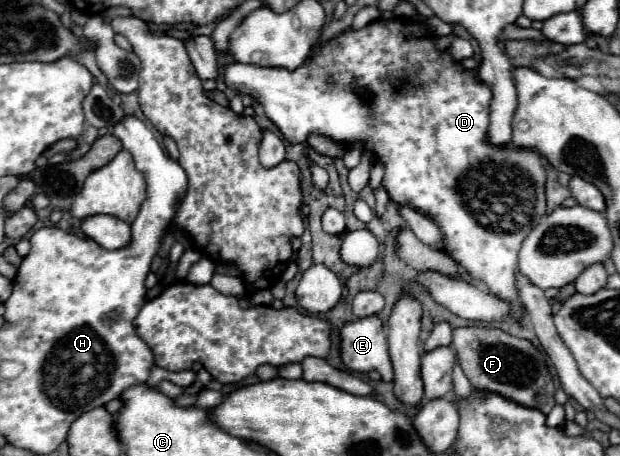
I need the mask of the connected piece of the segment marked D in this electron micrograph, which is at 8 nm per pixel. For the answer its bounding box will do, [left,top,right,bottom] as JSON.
[221,17,545,317]

